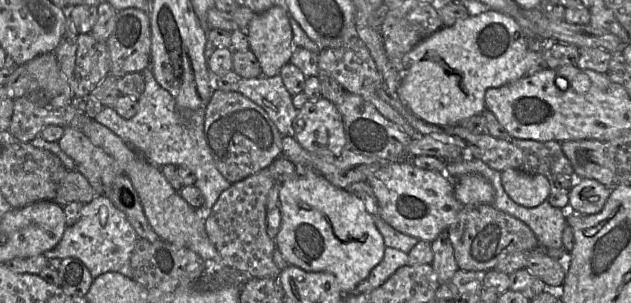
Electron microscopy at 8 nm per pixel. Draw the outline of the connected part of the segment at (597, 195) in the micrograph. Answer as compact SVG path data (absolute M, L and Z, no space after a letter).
M578 177L575 181L575 185L569 189L568 207L576 211L576 213L581 213L583 215L599 213L604 208L611 190L611 188L606 187L597 180Z

